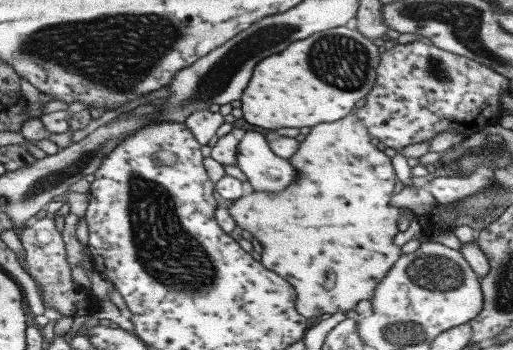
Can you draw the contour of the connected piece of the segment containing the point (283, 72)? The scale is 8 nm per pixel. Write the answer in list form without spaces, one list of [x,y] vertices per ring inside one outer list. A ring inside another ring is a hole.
[[[337,26],[312,34],[306,40],[292,42],[286,50],[280,54],[272,54],[264,58],[256,68],[250,84],[246,86],[242,94],[242,116],[254,126],[262,128],[302,128],[302,126],[314,126],[320,122],[334,122],[356,111],[356,102],[365,98],[376,80],[376,68],[380,64],[380,51],[369,38],[357,31],[357,29]]]

